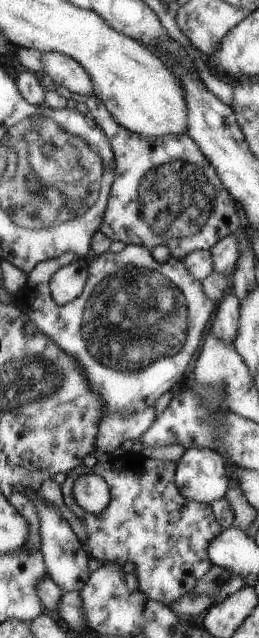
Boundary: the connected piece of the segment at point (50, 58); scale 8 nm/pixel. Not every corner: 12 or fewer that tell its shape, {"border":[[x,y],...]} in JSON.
{"border":[[42,52],[55,85],[95,97],[91,78],[69,56]]}

